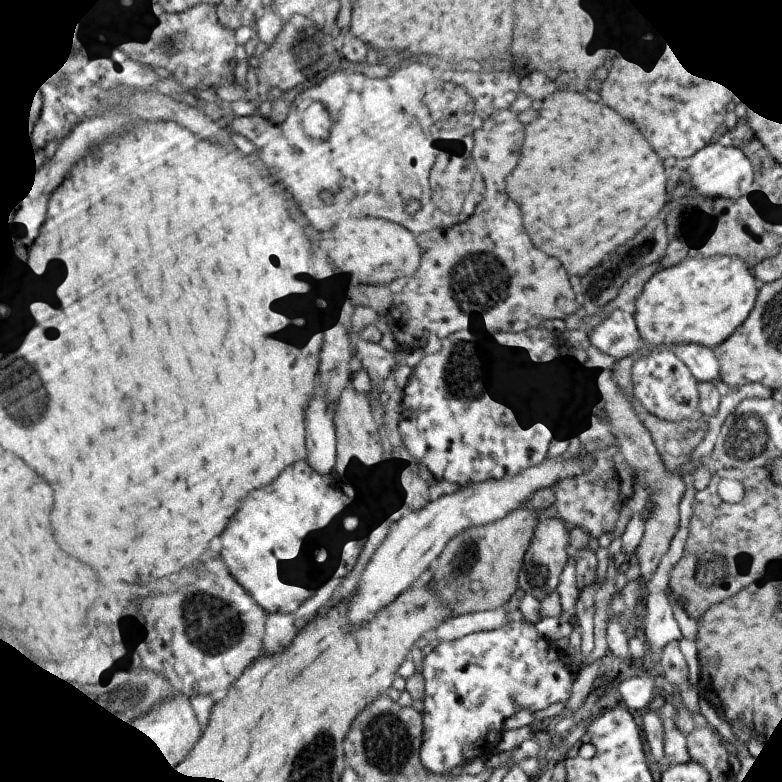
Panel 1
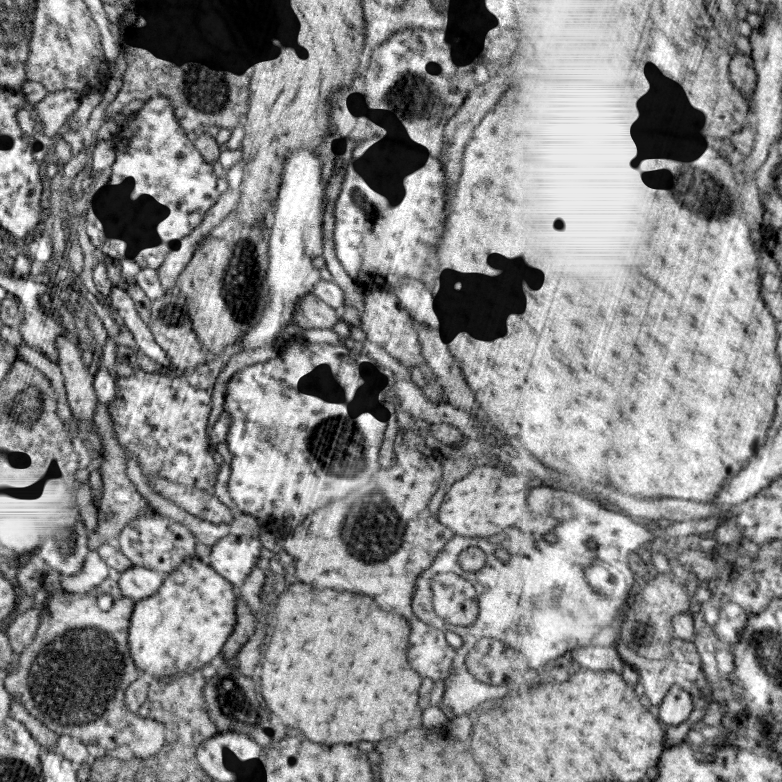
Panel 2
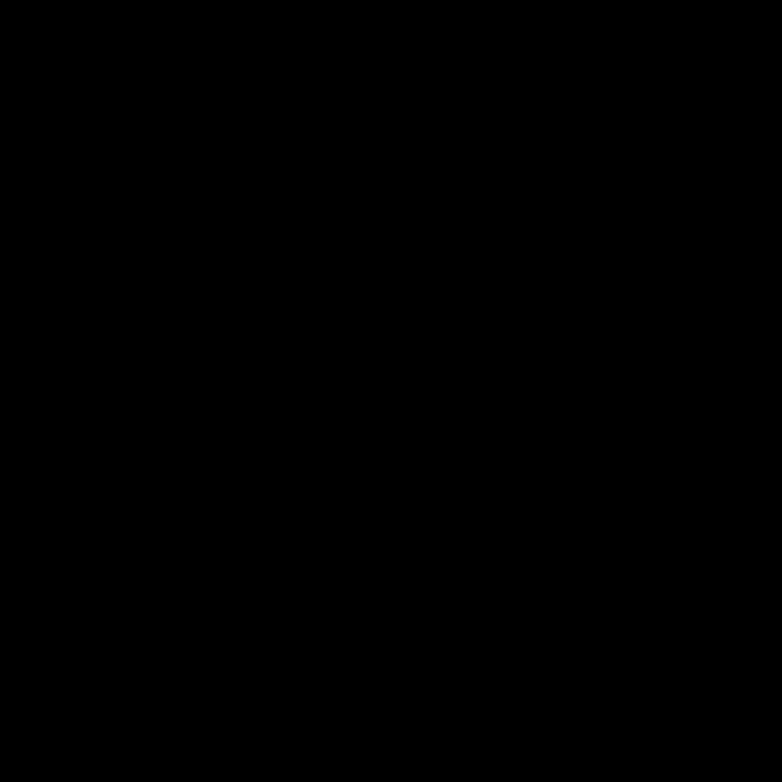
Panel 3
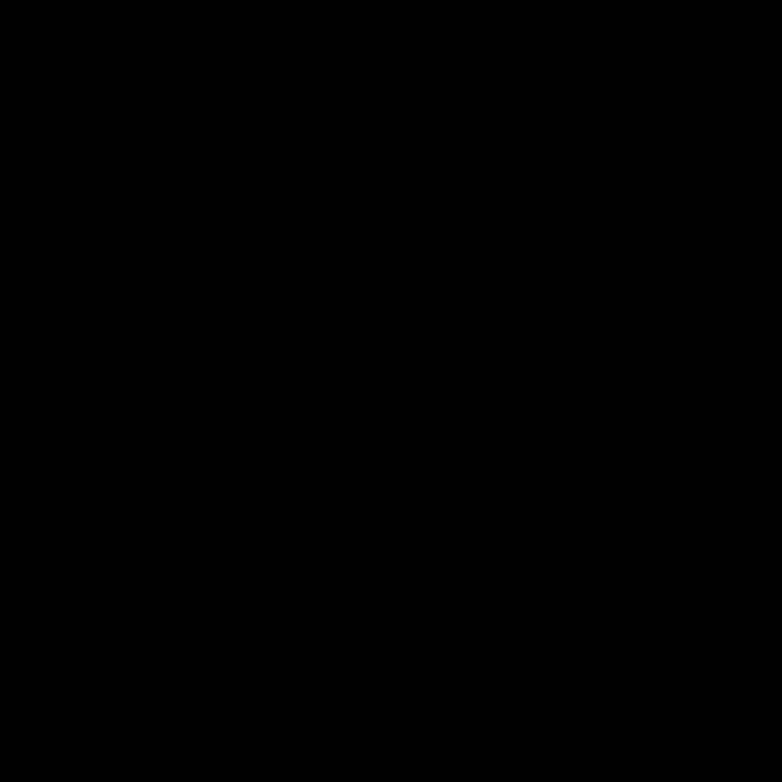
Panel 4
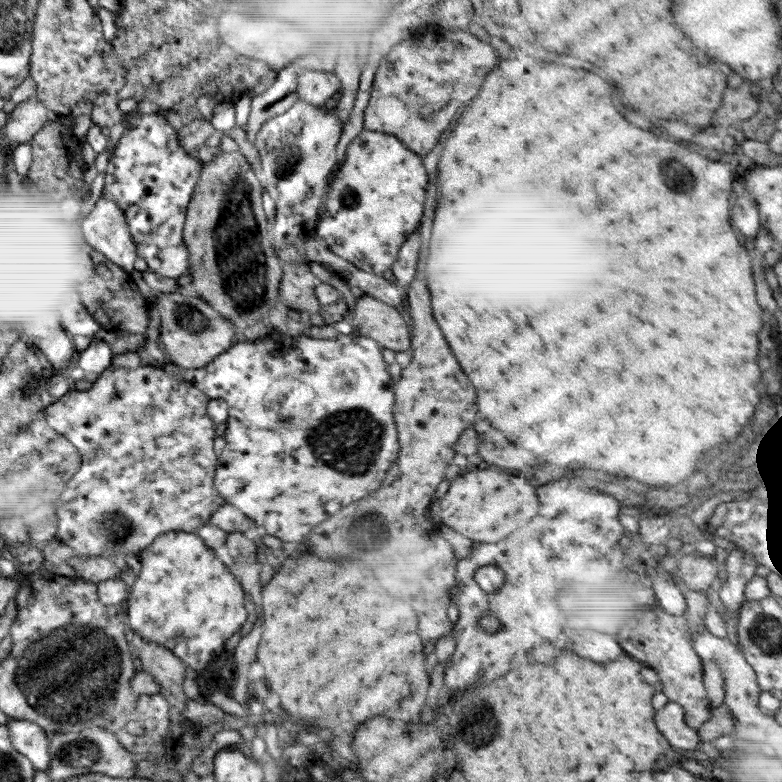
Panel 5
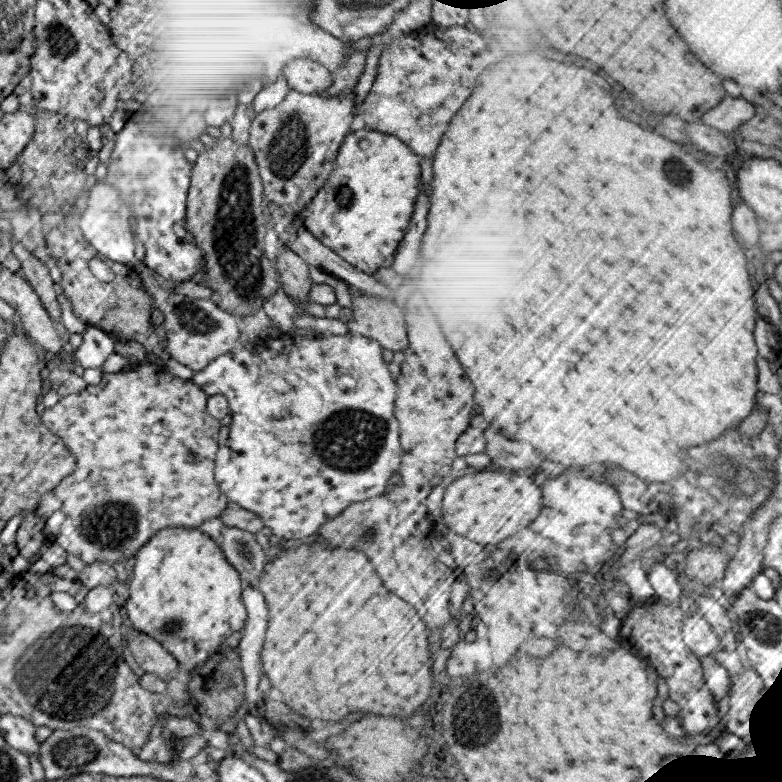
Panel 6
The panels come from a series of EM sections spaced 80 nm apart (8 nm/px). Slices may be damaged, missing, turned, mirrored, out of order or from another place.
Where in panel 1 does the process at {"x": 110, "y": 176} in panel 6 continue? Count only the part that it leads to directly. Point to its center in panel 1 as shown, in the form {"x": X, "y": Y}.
{"x": 476, "y": 684}

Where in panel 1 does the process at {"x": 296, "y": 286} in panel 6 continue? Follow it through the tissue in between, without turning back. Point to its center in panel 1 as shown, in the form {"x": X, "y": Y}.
{"x": 413, "y": 491}

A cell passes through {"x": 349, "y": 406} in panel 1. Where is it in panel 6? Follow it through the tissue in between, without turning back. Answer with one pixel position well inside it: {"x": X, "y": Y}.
{"x": 377, "y": 318}

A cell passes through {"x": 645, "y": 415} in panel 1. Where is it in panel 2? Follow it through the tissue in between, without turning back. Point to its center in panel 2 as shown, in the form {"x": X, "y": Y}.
{"x": 120, "y": 503}

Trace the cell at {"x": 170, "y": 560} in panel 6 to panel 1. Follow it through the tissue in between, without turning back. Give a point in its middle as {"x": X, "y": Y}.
{"x": 704, "y": 301}

